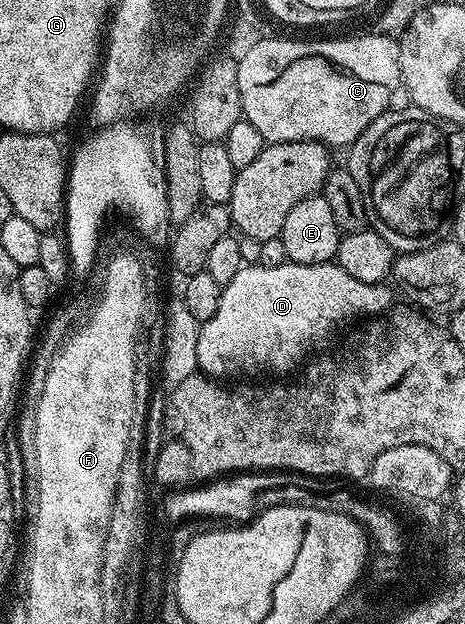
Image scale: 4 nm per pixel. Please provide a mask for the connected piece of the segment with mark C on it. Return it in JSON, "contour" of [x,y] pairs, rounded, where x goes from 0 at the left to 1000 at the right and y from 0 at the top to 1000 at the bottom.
{"contour":[[[796,61],[791,64],[746,64],[733,67],[723,64],[718,71],[699,67],[692,74],[645,74],[639,69],[624,67],[563,67],[551,79],[535,87],[533,93],[514,93],[510,114],[514,115],[514,160],[518,162],[518,179],[525,194],[548,199],[557,212],[570,220],[572,229],[591,228],[690,228],[697,234],[723,237],[748,237],[772,216],[785,210],[789,199],[798,199],[815,184],[839,175],[854,149],[854,139],[865,136],[862,130],[862,83],[849,80],[811,80],[815,71],[802,71],[811,64]]]}

